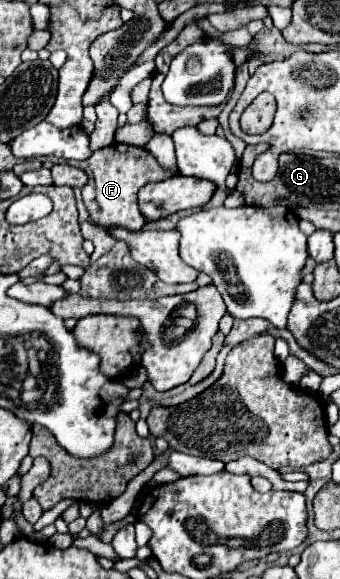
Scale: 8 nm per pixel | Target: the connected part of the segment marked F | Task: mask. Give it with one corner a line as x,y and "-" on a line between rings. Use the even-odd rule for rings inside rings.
111,144
107,148
93,152
89,160
65,160
65,162
87,172
89,182
83,188
83,202
89,210
93,224
103,226
103,228
123,226
127,230
141,230
145,224
145,218
141,210
137,208
139,188
149,182
159,182
169,176
175,176
177,172
177,166
165,170
151,152
139,146
129,146
129,144
-
133,206
137,210
133,210

